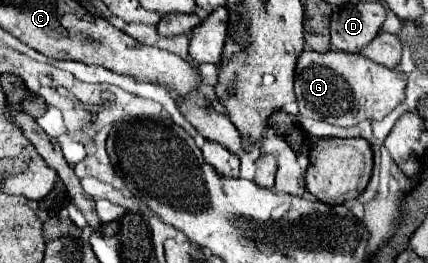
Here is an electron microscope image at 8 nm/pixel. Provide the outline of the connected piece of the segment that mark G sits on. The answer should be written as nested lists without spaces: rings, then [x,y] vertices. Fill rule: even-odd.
[[[306,48],[296,64],[294,92],[302,116],[350,128],[362,120],[384,120],[384,116],[388,116],[396,104],[404,102],[406,84],[408,76],[376,64],[362,54],[334,50],[320,54]]]

